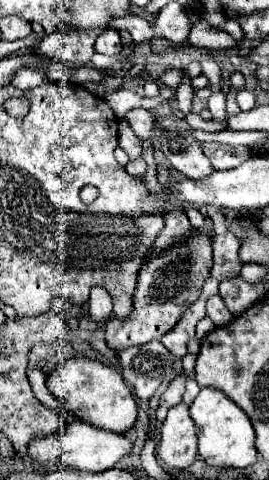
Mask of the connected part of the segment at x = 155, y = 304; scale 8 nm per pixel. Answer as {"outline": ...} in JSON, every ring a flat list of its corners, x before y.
{"outline":[[193,229,193,239,189,239,191,243,187,243,185,247,177,247,177,251,165,251,165,255,157,255,157,259,149,259,149,263,145,263,145,267,139,271,139,277,137,277,137,291,135,291,135,297,133,297,133,315,129,319,115,319,111,317,107,321,107,327,105,327,105,341,111,349,115,351,121,351,125,347,131,347,131,345,143,345,143,343,149,343,153,339,161,339,163,333,167,333,169,329,175,327,175,323,181,319,183,315,183,307,191,305,199,293,201,293,201,287,205,285,205,281,209,279,209,273,211,273,211,267,213,267,213,239,201,231,201,229]]}

